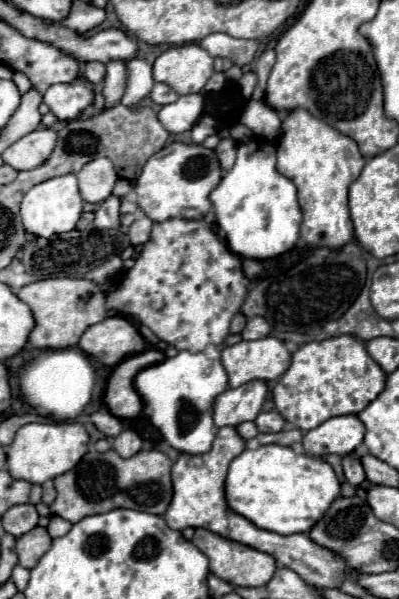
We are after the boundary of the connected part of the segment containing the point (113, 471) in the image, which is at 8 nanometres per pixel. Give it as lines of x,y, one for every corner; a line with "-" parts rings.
113,449
107,453
89,451
75,469
53,479
57,499
49,505
51,513
77,523
83,517
107,513
113,509
137,509
163,515
171,503
171,459
161,451
139,451
131,459
119,457

